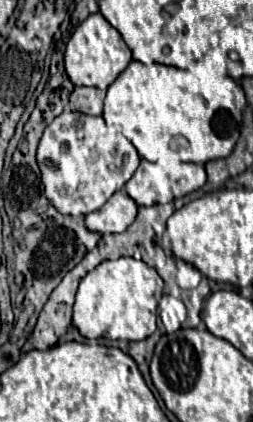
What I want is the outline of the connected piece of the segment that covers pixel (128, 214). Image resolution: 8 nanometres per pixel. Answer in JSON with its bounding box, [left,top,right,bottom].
[86,191,136,233]

